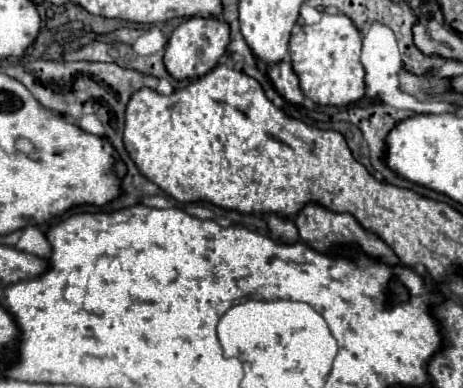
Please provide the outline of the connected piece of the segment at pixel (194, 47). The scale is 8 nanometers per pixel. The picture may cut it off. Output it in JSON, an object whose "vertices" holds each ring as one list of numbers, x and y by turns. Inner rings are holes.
{"vertices":[[190,17,184,19,170,35,164,65,174,79,192,79,208,73,218,59,224,55,226,45,230,43,230,25,218,17]]}

